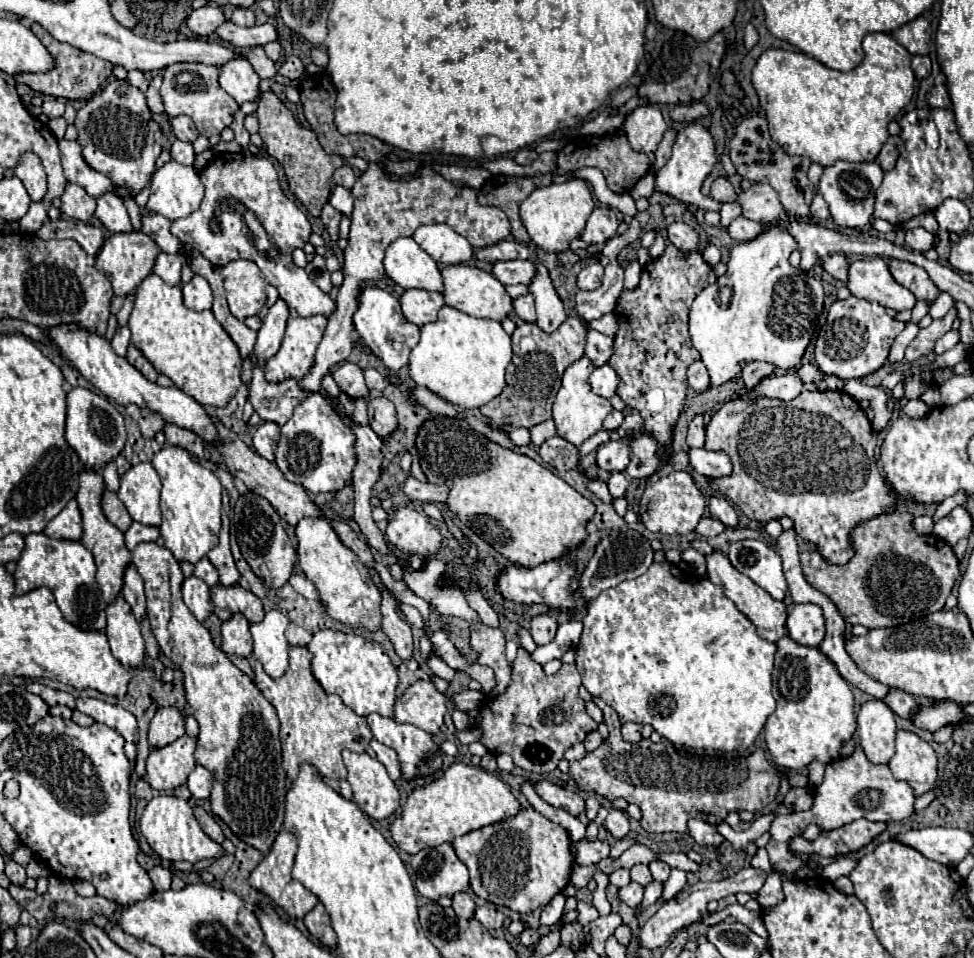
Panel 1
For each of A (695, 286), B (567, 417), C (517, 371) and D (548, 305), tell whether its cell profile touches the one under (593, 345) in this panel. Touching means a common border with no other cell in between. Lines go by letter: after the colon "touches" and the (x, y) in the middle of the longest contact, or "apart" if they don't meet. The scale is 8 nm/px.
A: touches (612, 350)
B: touches (589, 361)
C: touches (585, 341)
D: apart

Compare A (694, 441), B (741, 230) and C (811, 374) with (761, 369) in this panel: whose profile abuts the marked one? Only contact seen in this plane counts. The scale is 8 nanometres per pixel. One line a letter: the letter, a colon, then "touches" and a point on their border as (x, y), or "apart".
A: apart
B: apart
C: apart

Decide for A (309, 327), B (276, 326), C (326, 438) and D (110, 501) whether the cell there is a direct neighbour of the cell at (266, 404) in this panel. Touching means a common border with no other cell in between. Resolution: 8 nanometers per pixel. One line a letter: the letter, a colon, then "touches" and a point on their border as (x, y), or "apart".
A: touches (278, 381)
B: touches (252, 373)
C: touches (295, 408)
D: apart

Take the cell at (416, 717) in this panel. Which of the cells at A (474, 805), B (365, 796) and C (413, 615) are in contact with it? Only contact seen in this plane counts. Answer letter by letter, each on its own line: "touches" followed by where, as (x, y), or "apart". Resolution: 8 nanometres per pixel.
A: apart
B: apart
C: apart

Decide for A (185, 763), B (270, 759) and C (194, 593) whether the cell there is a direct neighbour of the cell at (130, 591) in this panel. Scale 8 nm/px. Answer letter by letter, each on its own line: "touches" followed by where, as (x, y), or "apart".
A: apart
B: touches (143, 587)
C: apart

